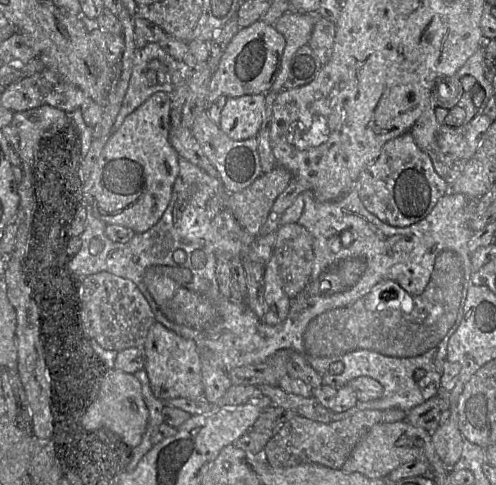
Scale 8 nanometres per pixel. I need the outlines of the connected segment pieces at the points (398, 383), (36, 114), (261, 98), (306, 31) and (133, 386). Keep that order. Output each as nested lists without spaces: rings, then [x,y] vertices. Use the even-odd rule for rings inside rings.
[[[180,157],[179,173],[173,185],[171,200],[164,214],[152,228],[143,233],[136,233],[129,242],[118,243],[109,239],[105,232],[107,224],[99,220],[93,214],[90,207],[86,207],[86,226],[83,233],[79,236],[82,240],[82,247],[76,255],[70,258],[70,271],[77,277],[86,277],[99,272],[109,272],[118,277],[131,280],[149,302],[157,322],[161,323],[166,328],[175,332],[179,336],[193,340],[200,351],[200,362],[202,357],[204,357],[208,359],[209,362],[216,362],[216,364],[219,367],[222,367],[226,372],[229,372],[237,367],[262,363],[275,352],[282,349],[290,349],[298,352],[319,374],[323,375],[323,384],[325,385],[331,385],[336,389],[339,389],[356,377],[369,376],[377,380],[383,386],[384,392],[380,398],[366,402],[358,401],[353,407],[345,410],[345,416],[361,409],[370,407],[380,409],[399,408],[405,412],[408,412],[413,407],[423,403],[425,401],[424,396],[421,393],[418,382],[414,378],[414,371],[421,368],[427,372],[436,371],[440,375],[443,372],[444,361],[446,360],[447,355],[448,340],[457,330],[460,324],[465,297],[467,290],[471,285],[470,278],[474,272],[471,265],[470,252],[468,251],[468,242],[473,235],[473,232],[470,229],[470,223],[474,216],[480,215],[476,214],[475,210],[478,204],[478,199],[469,199],[462,194],[447,193],[437,202],[431,212],[419,222],[406,227],[394,227],[380,221],[375,215],[366,210],[359,198],[356,187],[352,188],[338,200],[326,203],[321,203],[317,201],[315,197],[304,194],[304,208],[297,223],[305,227],[313,238],[314,262],[310,275],[310,281],[318,278],[322,272],[329,269],[330,267],[347,259],[363,259],[366,263],[366,269],[358,282],[353,287],[343,292],[335,293],[329,296],[313,296],[305,294],[303,291],[294,299],[291,299],[290,310],[287,318],[282,323],[271,326],[266,324],[262,319],[258,318],[246,303],[234,303],[220,293],[216,277],[216,254],[213,244],[210,241],[210,222],[212,220],[212,215],[208,211],[208,202],[217,193],[221,193],[221,191],[224,191],[224,187],[219,178],[211,177],[196,165]],[[93,238],[99,238],[103,242],[103,248],[98,254],[91,254],[89,250],[90,241]],[[176,250],[183,250],[186,253],[186,260],[183,263],[177,263],[173,259],[173,254]],[[195,250],[202,250],[206,255],[206,263],[203,268],[195,268],[192,264],[192,253]],[[384,281],[389,281],[390,286],[386,289],[379,290],[379,293],[375,294],[375,291],[379,288],[379,283]],[[337,361],[343,362],[343,372],[339,375],[327,374],[330,365]]]
[[[42,105],[26,111],[14,112],[11,123],[2,131],[11,145],[18,150],[22,161],[32,163],[34,167],[42,142],[59,133],[69,122],[69,114],[65,111],[50,105]]]
[[[265,94],[227,97],[218,123],[233,140],[257,137],[265,113]]]
[[[285,12],[273,24],[273,27],[284,36],[286,45],[279,73],[269,91],[280,92],[284,89],[290,73],[291,59],[300,47],[308,44],[317,17],[321,16],[317,13]]]
[[[108,369],[96,399],[81,419],[86,430],[108,428],[115,432],[130,448],[138,446],[148,423],[149,411],[142,396],[141,384],[133,375],[116,369]]]

